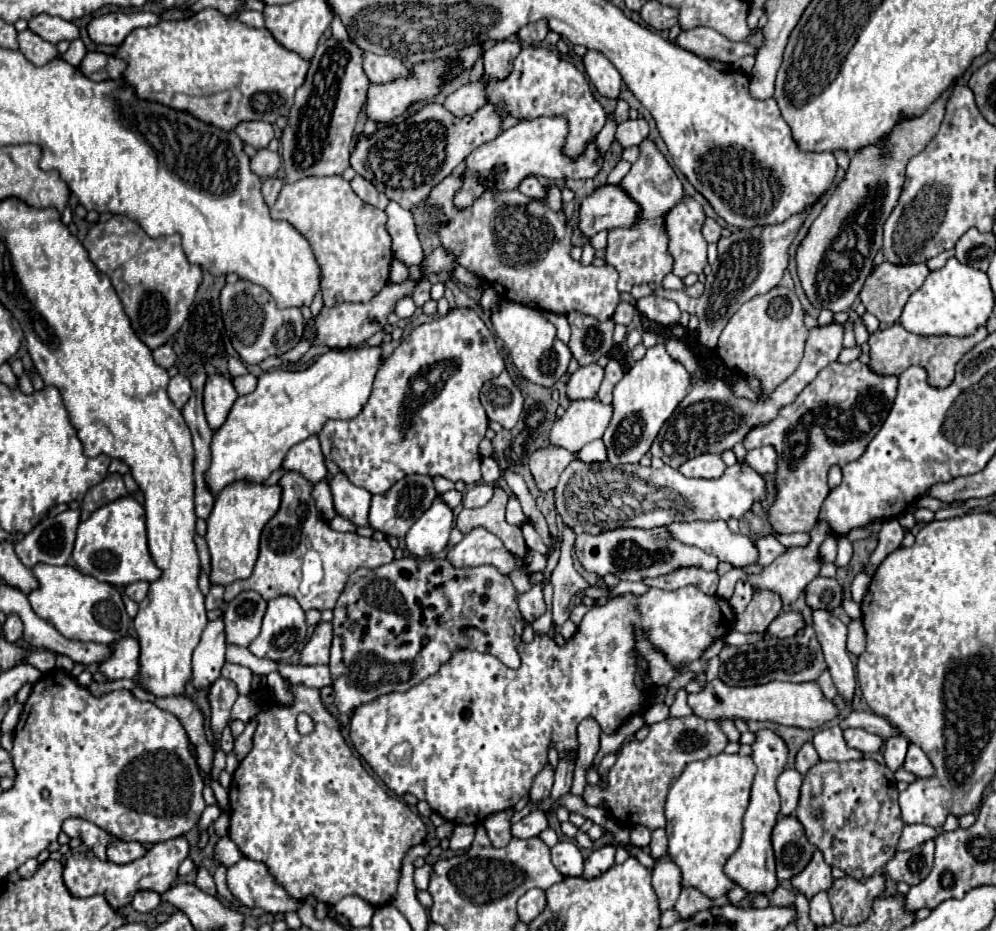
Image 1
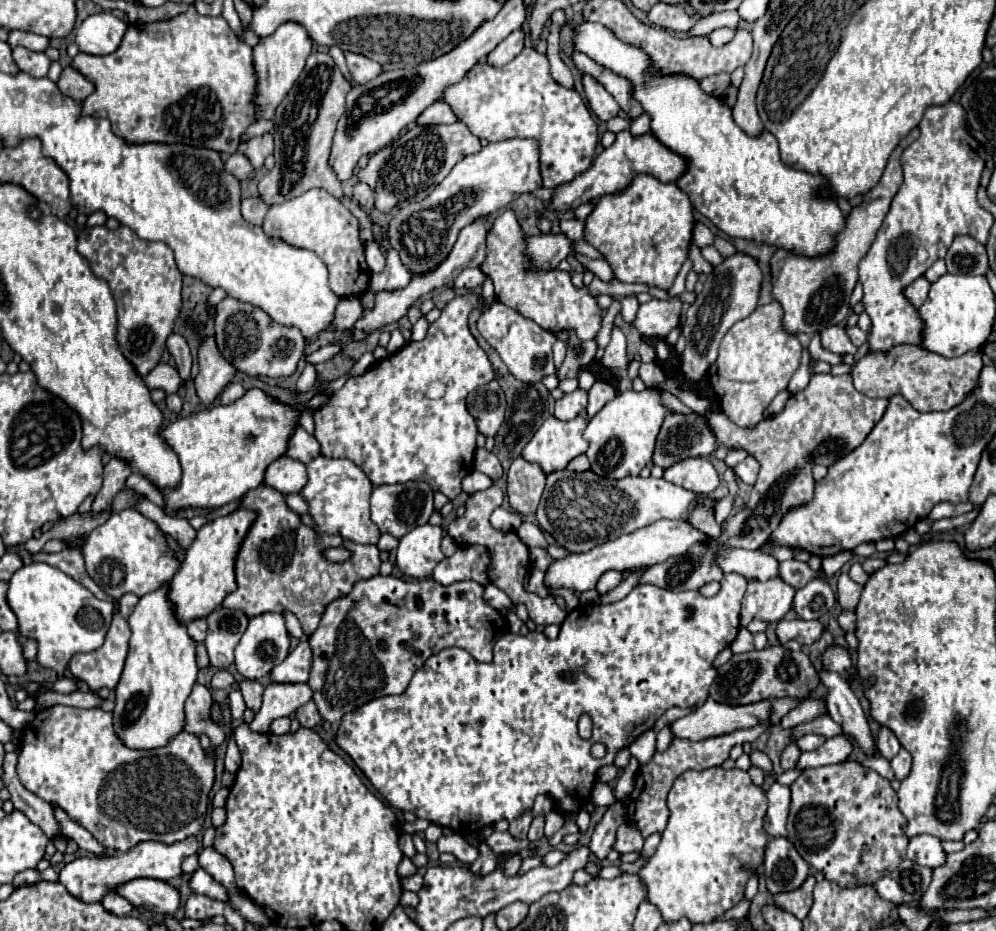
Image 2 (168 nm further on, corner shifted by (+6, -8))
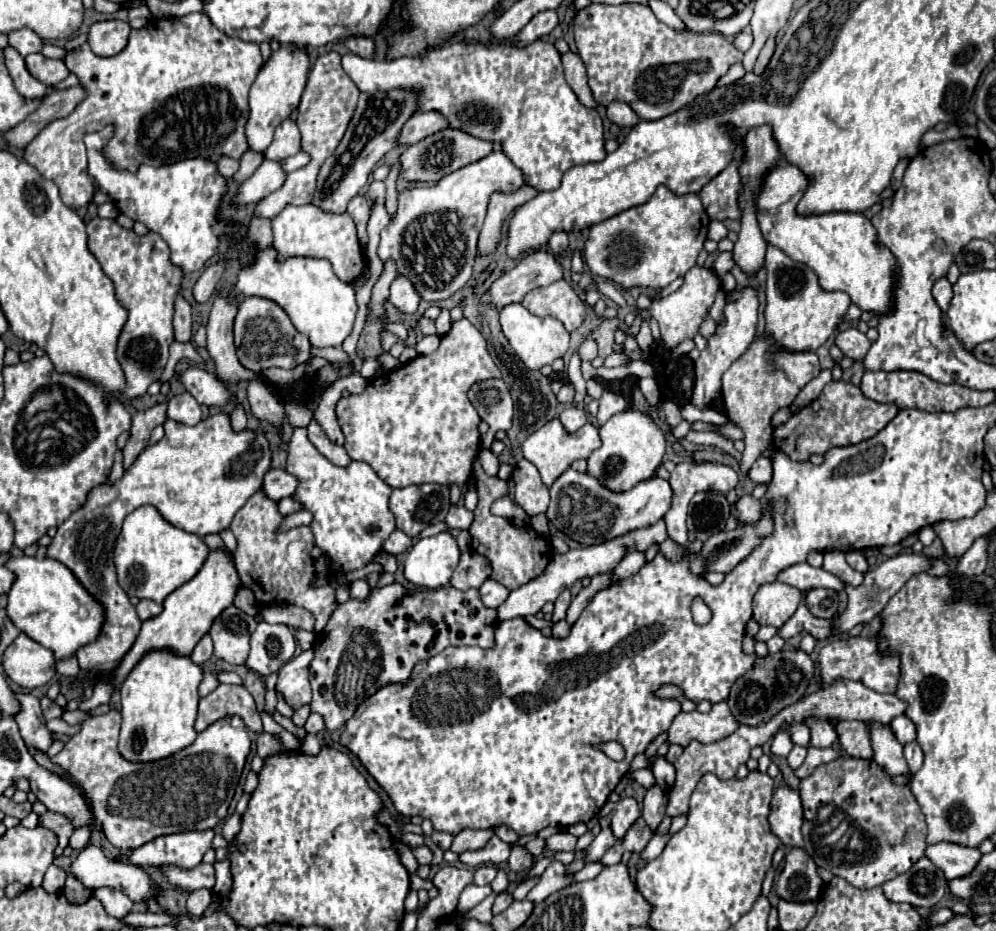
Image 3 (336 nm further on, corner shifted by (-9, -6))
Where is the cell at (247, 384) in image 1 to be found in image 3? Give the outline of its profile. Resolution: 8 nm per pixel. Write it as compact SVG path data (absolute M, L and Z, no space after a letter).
M236 404L234 412L232 412L232 428L238 432L238 430L244 430L246 428L246 420L248 420L248 412L244 410L242 404Z

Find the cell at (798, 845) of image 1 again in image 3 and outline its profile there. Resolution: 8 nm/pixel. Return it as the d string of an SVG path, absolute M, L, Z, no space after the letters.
M790 848L784 856L784 868L776 882L776 894L790 902L816 900L822 894L824 880L816 864L808 858L804 848Z

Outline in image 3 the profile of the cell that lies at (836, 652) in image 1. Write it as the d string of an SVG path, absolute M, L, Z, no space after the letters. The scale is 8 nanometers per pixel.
M866 722L870 738L872 738L872 750L874 750L874 762L878 762L890 776L898 774L910 774L904 754L902 754L902 744L896 742L896 736L892 734L888 724L882 722Z

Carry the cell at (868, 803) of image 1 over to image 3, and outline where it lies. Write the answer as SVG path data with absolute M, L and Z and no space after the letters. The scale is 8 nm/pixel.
M838 758L818 766L808 778L800 782L800 798L804 806L804 850L812 856L816 866L830 870L856 888L874 888L908 872L926 852L926 822L922 808L908 786L898 786L874 762L864 758Z

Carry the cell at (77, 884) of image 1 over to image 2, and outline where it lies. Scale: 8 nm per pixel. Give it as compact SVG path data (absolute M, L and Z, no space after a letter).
M189 836L175 844L163 844L163 842L141 842L133 846L131 850L123 854L109 854L109 856L83 856L69 864L65 864L59 870L59 882L67 888L71 896L75 896L81 902L99 902L101 896L105 896L107 888L113 892L117 884L125 884L125 880L133 878L157 878L157 880L171 880L181 876L181 864L187 856L197 852L197 838Z

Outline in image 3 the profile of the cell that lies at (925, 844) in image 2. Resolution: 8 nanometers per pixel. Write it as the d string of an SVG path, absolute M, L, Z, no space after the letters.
M936 842L936 846L926 848L926 856L944 872L948 880L970 874L980 860L978 848L960 846L954 842Z

